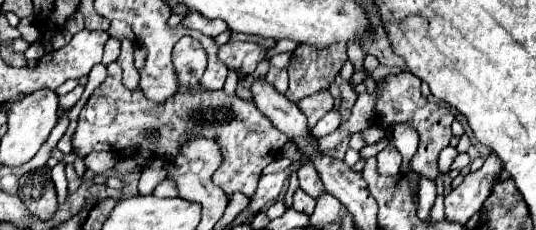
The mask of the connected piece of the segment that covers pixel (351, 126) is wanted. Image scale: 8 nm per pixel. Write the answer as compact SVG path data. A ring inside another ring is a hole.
M365 91L359 95L349 121L343 123L333 135L327 135L327 137L321 139L321 149L323 151L327 151L331 147L337 147L343 139L347 139L353 133L359 133L361 129L365 129L373 123L373 95L375 93L365 93Z

